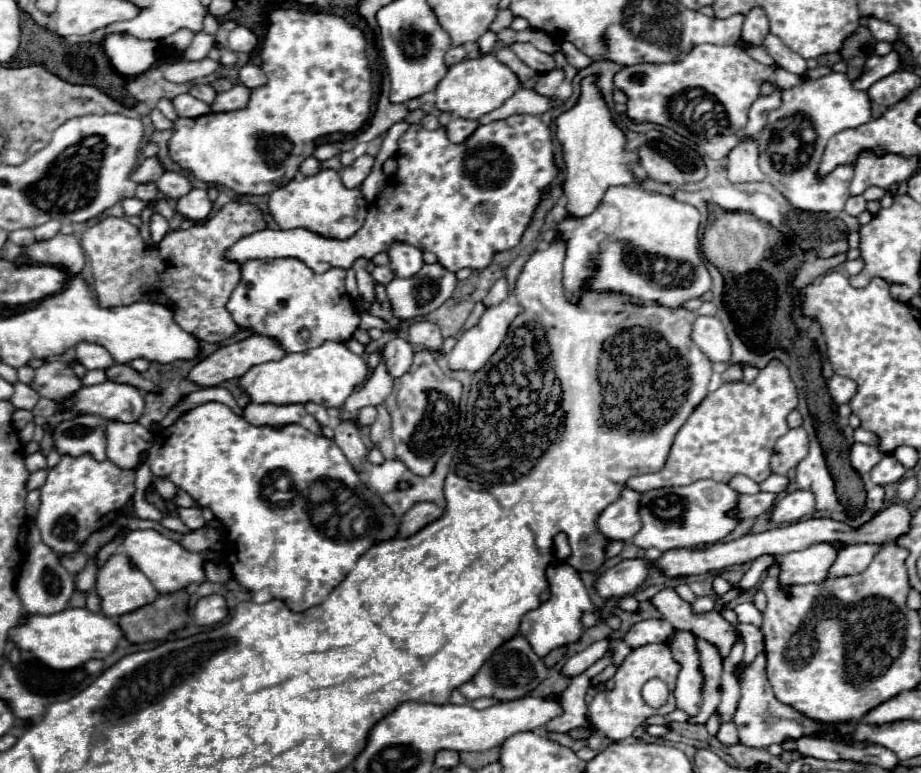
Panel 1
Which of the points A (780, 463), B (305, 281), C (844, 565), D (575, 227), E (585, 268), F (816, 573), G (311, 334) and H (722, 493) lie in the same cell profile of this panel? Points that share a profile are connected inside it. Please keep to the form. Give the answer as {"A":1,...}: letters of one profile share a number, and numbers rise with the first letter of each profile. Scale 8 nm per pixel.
{"A":1,"B":2,"C":3,"D":4,"E":4,"F":5,"G":2,"H":6}

